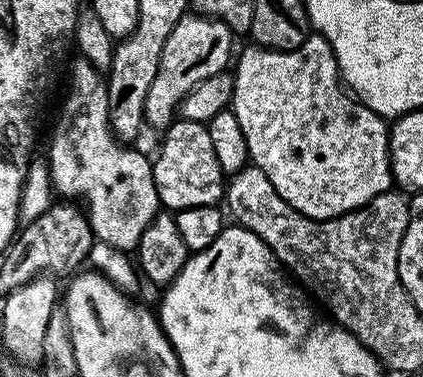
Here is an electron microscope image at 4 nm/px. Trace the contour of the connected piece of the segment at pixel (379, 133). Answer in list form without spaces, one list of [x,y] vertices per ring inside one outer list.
[[[312,33],[310,38],[305,40],[296,50],[264,50],[262,48],[250,48],[238,58],[233,66],[233,77],[235,87],[231,97],[230,109],[235,111],[237,124],[241,124],[241,132],[245,132],[245,144],[247,145],[248,159],[265,176],[269,176],[269,184],[290,204],[297,212],[304,214],[306,218],[340,218],[351,210],[361,208],[369,204],[377,195],[392,189],[393,179],[391,177],[391,135],[388,123],[383,115],[373,112],[364,102],[356,100],[350,93],[345,92],[341,85],[339,76],[339,65],[335,59],[335,53],[331,45],[323,38],[322,34]]]

